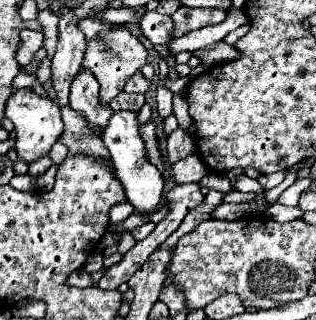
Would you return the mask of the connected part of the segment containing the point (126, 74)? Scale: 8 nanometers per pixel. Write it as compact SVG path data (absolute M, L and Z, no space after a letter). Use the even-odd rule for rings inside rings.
M116 25L112 31L102 33L102 37L104 39L98 39L98 41L88 45L82 65L88 67L96 75L96 79L100 83L100 99L98 101L102 101L102 105L110 105L110 101L126 85L126 79L130 79L136 71L140 71L146 65L148 51L146 51L146 47L134 35L130 35L130 31L124 25ZM126 61L130 63L130 69L124 69Z

